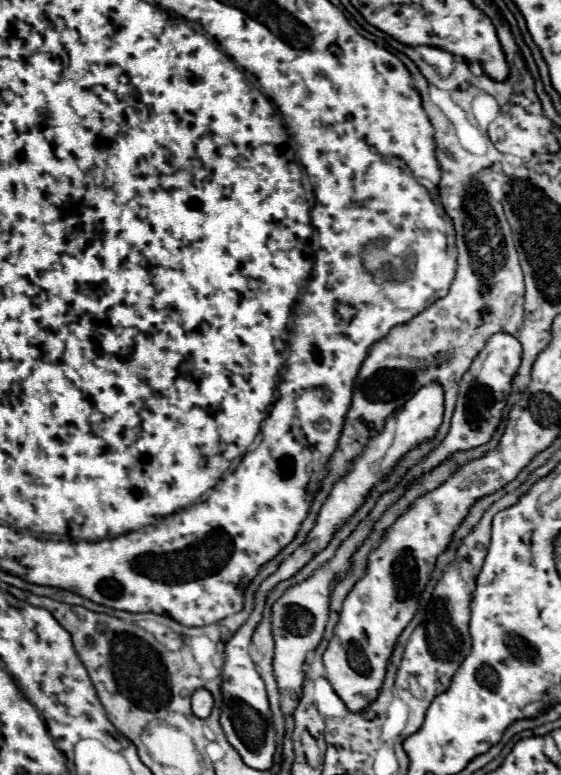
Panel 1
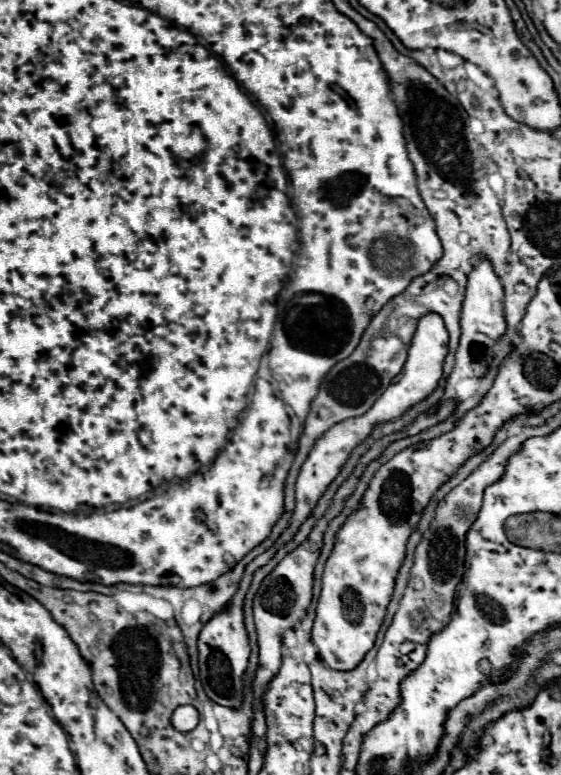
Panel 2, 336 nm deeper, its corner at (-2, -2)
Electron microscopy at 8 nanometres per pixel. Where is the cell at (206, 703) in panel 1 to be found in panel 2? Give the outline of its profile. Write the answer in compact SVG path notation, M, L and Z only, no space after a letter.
M180 705L180 707L176 707L174 713L172 713L170 723L172 723L174 729L178 729L182 733L192 731L198 725L198 711L196 711L196 707L192 707L192 705Z

